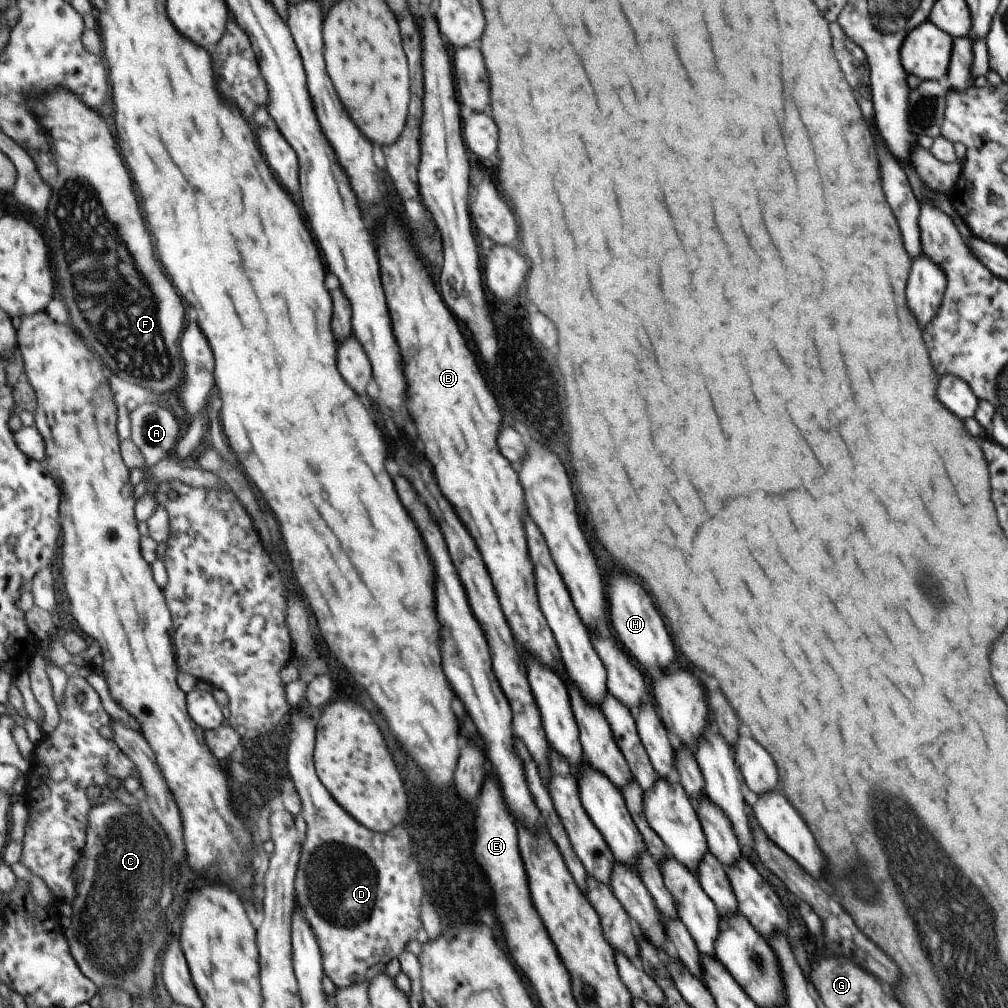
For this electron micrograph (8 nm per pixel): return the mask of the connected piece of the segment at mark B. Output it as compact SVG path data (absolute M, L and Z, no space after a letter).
M391 214L389 220L383 218L383 224L379 224L375 232L375 242L379 244L379 268L383 268L383 288L387 288L387 304L391 304L391 320L395 320L399 352L403 352L403 368L407 368L407 380L411 380L411 392L407 392L407 400L411 400L411 404L407 404L407 412L417 430L417 438L423 444L423 454L435 472L435 480L439 480L439 490L443 492L443 496L447 496L447 500L451 500L451 504L455 504L455 512L463 516L467 532L475 536L475 544L479 544L479 552L483 552L483 560L487 560L487 568L491 568L491 582L495 584L495 592L499 592L503 614L507 616L507 620L511 620L511 632L515 632L515 640L519 640L519 644L527 652L531 652L540 663L559 675L561 654L550 625L538 605L532 562L523 534L522 518L526 505L523 504L523 492L517 474L499 454L495 444L501 422L499 408L475 366L475 358L469 352L465 338L461 336L455 318L433 288L423 262L411 250L407 242L407 230L395 214Z

